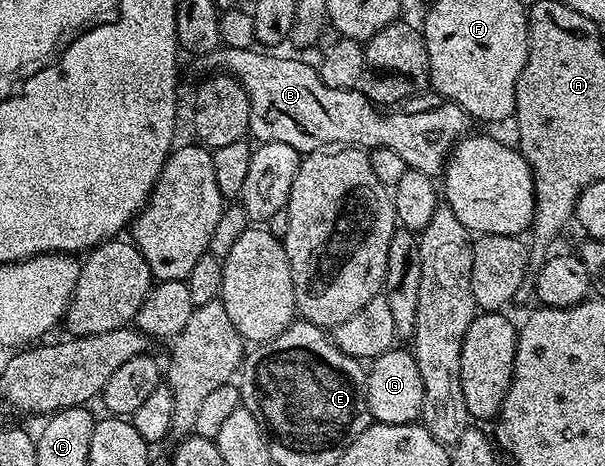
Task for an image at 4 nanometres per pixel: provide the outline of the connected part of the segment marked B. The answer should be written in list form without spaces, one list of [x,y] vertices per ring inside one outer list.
[[[223,45],[213,50],[208,56],[211,71],[225,72],[238,79],[248,96],[250,105],[251,135],[258,137],[259,143],[279,142],[288,144],[305,156],[316,150],[357,146],[359,148],[392,148],[404,159],[406,167],[419,170],[431,176],[438,176],[445,171],[446,159],[450,157],[455,142],[466,137],[471,129],[472,119],[454,102],[449,102],[437,92],[423,92],[409,98],[397,108],[382,109],[374,105],[362,95],[361,89],[345,90],[344,88],[328,88],[324,80],[320,80],[317,69],[298,58],[277,58],[277,53],[263,52],[258,48],[232,48]]]

